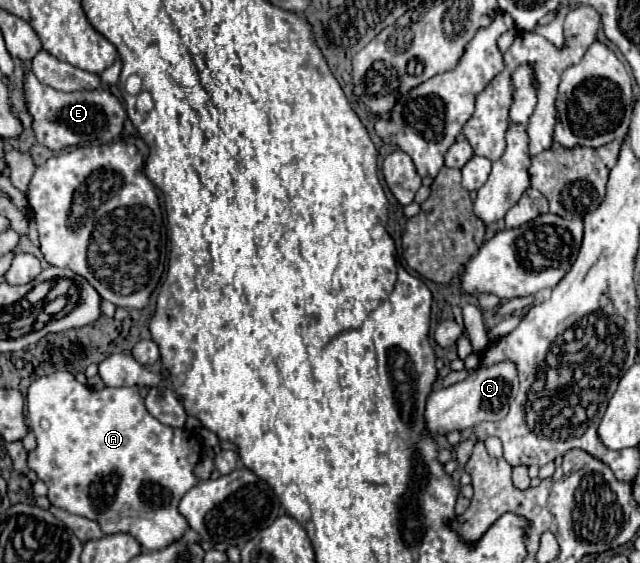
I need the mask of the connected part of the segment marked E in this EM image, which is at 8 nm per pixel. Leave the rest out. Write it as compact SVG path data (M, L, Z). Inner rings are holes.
M33 71L25 73L23 89L25 89L27 111L33 117L35 139L53 151L61 151L63 147L71 147L77 143L99 143L99 141L107 143L113 137L117 137L123 129L127 113L121 101L107 89L97 87L87 91L65 93L39 83Z

